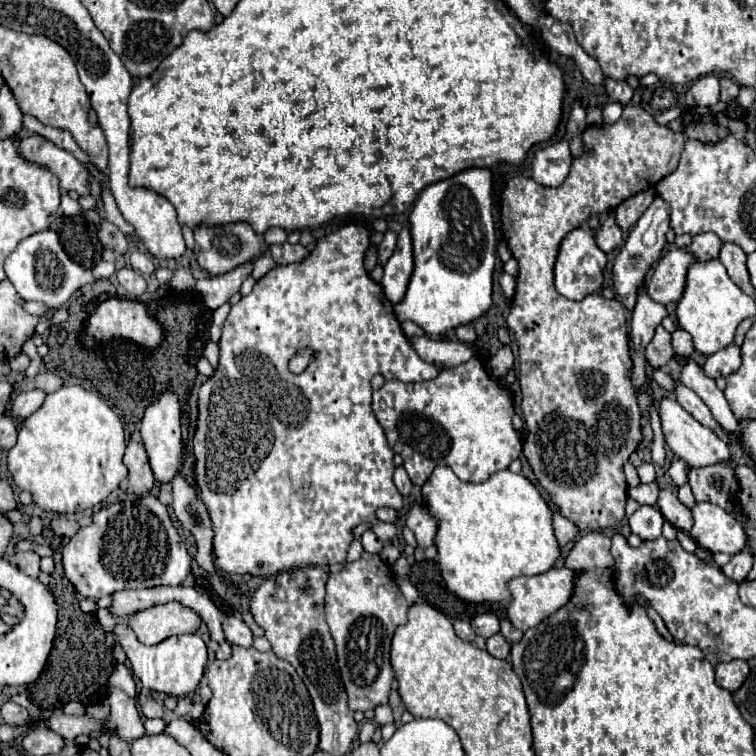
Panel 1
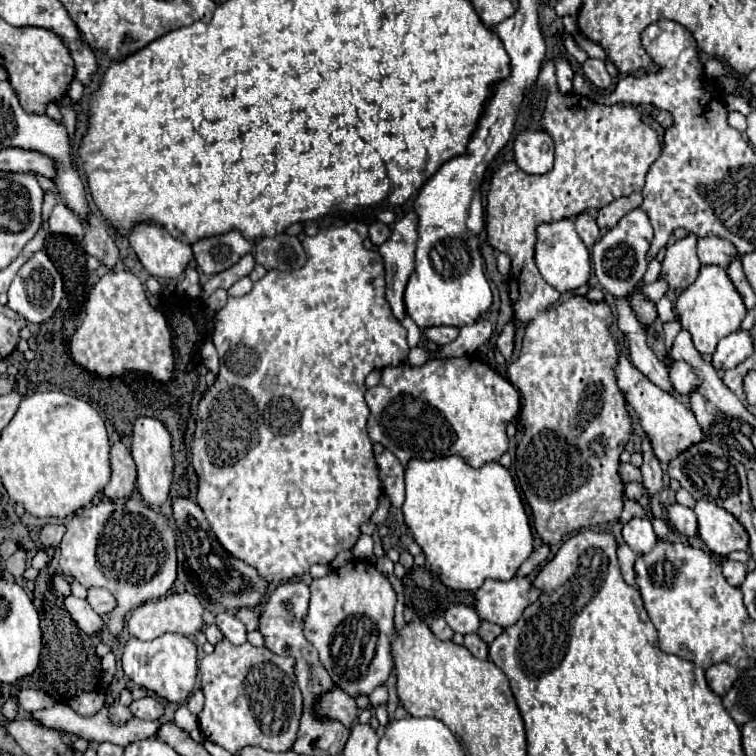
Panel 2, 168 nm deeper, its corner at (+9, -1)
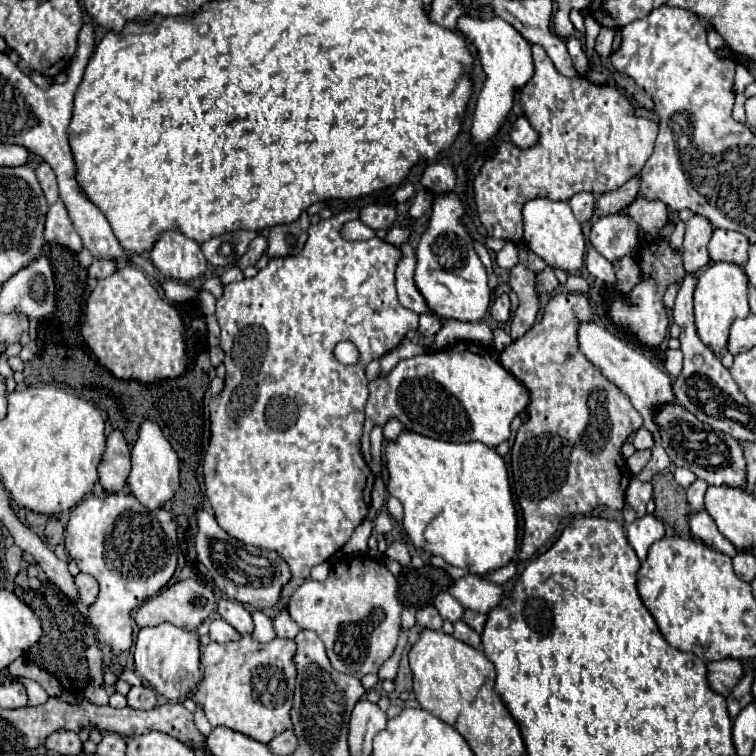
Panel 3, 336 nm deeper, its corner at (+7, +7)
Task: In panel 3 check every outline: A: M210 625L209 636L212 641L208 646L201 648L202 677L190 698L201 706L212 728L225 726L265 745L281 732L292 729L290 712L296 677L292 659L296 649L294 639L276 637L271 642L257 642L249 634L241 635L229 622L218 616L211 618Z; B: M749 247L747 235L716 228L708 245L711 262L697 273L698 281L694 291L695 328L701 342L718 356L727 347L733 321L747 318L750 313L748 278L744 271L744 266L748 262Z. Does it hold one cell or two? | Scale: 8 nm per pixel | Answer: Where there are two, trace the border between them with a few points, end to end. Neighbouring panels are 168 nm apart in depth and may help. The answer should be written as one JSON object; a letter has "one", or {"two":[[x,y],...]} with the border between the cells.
{"A":{"two":[[242,635],[238,640],[234,641],[212,641]]},"B":{"two":[[711,262],[713,260],[729,261],[743,267]]}}

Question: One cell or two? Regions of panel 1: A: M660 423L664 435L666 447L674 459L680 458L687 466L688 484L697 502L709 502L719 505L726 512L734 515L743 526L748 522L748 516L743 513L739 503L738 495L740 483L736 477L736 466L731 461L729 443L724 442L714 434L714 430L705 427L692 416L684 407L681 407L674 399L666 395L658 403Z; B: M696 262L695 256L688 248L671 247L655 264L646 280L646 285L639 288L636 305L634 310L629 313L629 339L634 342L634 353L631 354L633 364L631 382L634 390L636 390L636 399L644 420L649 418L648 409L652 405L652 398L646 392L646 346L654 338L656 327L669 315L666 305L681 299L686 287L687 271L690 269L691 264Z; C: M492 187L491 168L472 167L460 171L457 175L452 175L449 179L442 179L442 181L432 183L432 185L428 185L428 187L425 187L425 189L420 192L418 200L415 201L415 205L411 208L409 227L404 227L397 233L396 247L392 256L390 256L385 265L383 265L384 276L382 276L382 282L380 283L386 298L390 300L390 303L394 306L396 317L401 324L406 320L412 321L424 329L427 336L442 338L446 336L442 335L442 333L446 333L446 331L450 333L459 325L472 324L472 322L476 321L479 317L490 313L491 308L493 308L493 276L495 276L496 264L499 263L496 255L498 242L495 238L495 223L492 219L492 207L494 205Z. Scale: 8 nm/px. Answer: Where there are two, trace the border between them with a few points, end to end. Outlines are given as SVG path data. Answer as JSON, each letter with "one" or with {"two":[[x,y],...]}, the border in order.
{"A":{"two":[[730,460],[713,462],[703,466],[688,465]]},"B":{"two":[[646,285],[647,294],[654,301],[660,302],[665,306]]},"C":{"two":[[409,227],[412,241],[413,271],[401,300],[394,306]]}}

